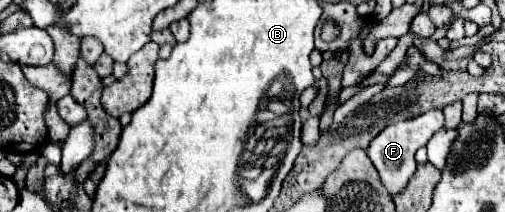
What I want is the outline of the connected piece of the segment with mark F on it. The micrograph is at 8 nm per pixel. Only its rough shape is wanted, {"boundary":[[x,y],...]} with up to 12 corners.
{"boundary":[[442,111],[392,123],[366,153],[390,195],[406,189],[416,149],[444,125]]}

